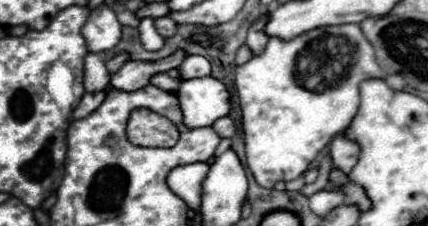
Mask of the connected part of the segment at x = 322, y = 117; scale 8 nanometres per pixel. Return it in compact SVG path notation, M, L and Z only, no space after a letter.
M360 25L318 27L286 41L280 37L270 37L262 55L256 55L236 69L236 87L242 105L242 127L246 135L246 163L250 165L254 179L262 187L274 187L278 181L292 181L300 177L316 159L316 155L336 135L348 129L360 105L358 85L360 81L372 77L384 77L384 71L376 63L374 49L364 37Z

